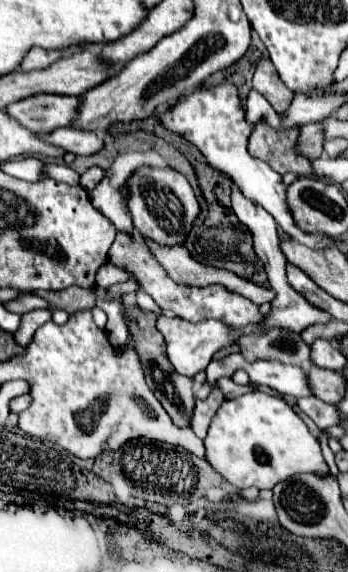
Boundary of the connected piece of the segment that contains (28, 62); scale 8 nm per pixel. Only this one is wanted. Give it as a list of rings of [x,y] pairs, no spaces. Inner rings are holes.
[[[32,48],[28,50],[28,54],[22,58],[20,62],[20,70],[28,72],[28,70],[40,70],[50,66],[52,62],[56,62],[58,58],[68,56],[68,52],[60,52],[60,50],[44,50],[44,48]]]

